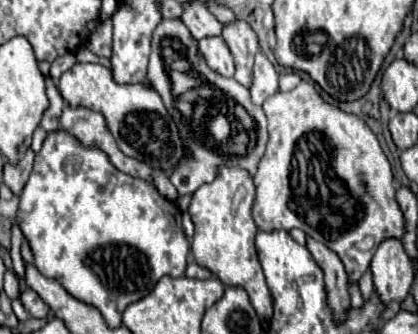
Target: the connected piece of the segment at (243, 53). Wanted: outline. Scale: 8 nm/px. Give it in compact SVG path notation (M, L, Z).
M235 19L223 25L221 37L227 43L235 61L235 81L239 81L241 85L249 85L251 65L253 65L255 53L259 51L259 41L257 41L255 31L249 27L249 23Z

